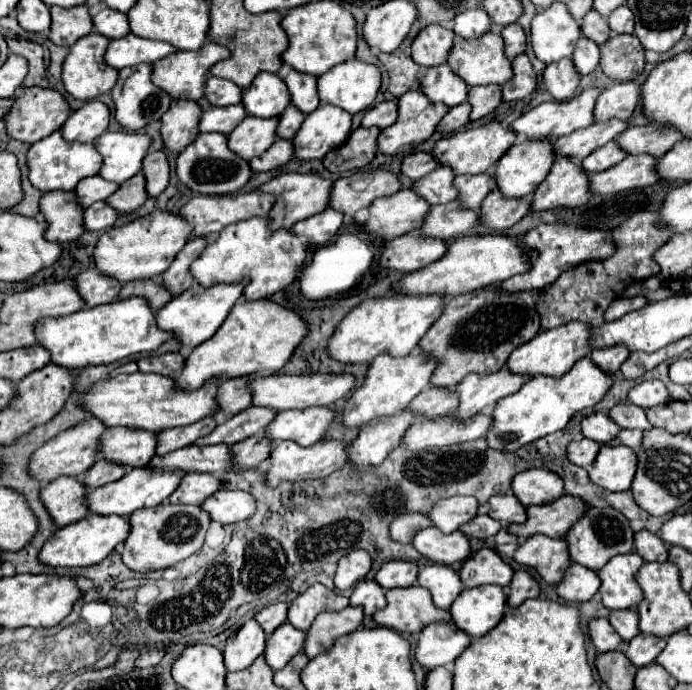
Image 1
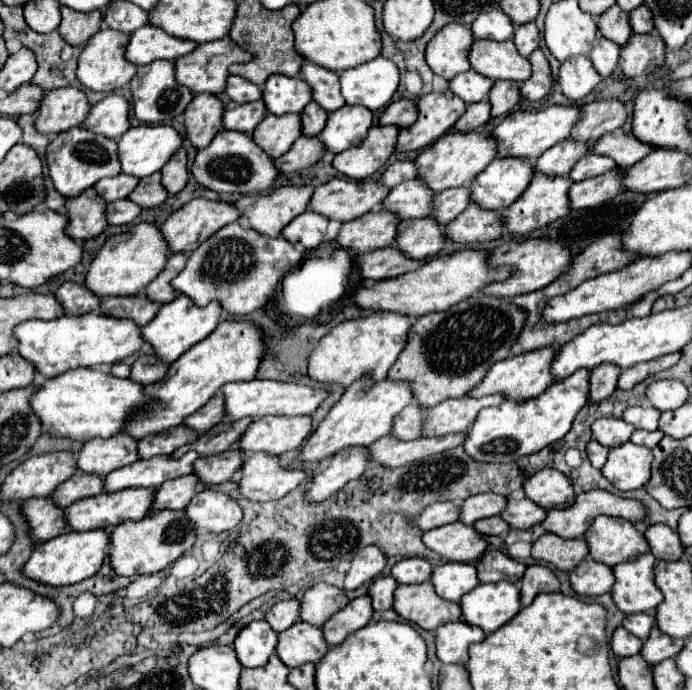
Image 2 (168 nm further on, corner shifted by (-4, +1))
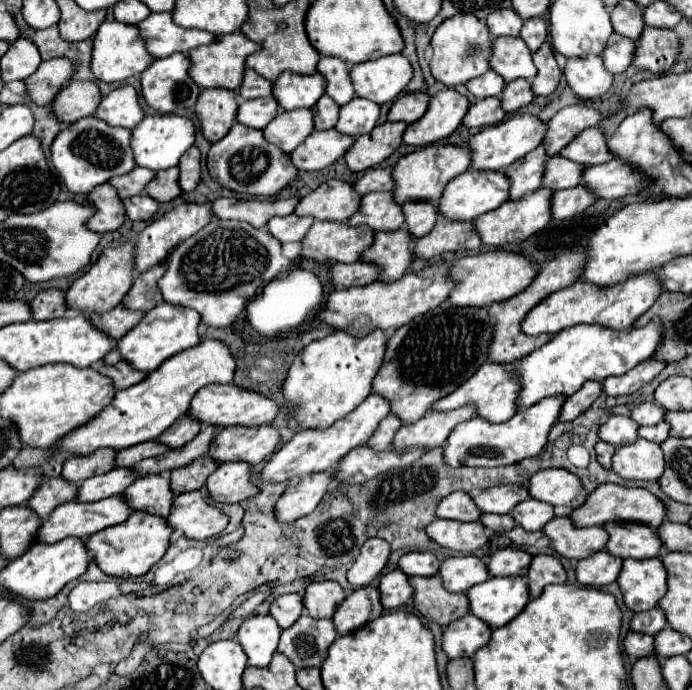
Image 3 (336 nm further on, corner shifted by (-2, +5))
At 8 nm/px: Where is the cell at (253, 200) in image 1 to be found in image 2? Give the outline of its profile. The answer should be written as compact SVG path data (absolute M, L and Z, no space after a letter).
M193 198L191 202L187 202L185 206L181 206L179 210L175 210L161 226L161 234L163 240L167 242L169 254L175 252L189 252L195 250L201 242L205 242L205 238L213 236L221 226L237 222L241 214L237 214L237 210L233 210L233 204L227 202L215 202L215 200L207 200L207 198Z

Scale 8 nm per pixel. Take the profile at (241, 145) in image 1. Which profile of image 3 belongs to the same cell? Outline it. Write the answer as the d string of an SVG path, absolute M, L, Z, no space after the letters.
M311 110L279 112L263 128L263 136L267 138L267 142L279 146L287 154L291 154L311 132L313 132L313 114L311 114Z

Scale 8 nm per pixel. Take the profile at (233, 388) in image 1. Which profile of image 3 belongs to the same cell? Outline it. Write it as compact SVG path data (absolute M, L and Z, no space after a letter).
M185 414L159 436L159 442L167 444L169 448L181 448L189 440L193 440L199 434L199 430L201 430L201 422L191 422L191 418L187 418Z

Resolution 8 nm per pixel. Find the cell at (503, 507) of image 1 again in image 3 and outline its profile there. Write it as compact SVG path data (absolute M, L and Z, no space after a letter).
M529 498L523 504L515 506L511 510L511 516L521 528L535 532L535 530L541 530L553 518L553 506Z

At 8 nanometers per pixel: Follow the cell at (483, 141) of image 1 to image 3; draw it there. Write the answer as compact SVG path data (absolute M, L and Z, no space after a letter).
M429 144L425 148L419 148L411 154L405 154L395 164L395 198L403 204L409 200L431 200L439 202L443 188L451 178L463 174L471 164L471 154L467 154L465 146L453 146L453 144Z

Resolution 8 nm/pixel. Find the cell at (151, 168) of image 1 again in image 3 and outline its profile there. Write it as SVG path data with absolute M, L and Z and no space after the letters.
M191 146L191 150L187 150L187 154L183 154L183 158L179 160L179 186L183 192L191 192L201 176L201 164L199 164L199 148Z

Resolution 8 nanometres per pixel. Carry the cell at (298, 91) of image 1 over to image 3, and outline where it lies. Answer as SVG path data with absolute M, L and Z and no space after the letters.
M323 56L317 64L317 72L323 74L327 86L325 86L325 94L329 98L333 98L339 106L347 104L353 96L353 84L349 78L349 64L343 62L341 58L333 58L333 56Z

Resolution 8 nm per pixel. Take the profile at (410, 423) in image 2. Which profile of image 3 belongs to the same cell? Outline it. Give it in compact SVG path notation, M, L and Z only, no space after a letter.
M389 414L387 418L383 418L383 422L375 430L375 434L369 438L367 446L371 446L373 450L387 450L395 438L395 432L401 426L403 426L403 422L399 422L399 418L395 418L395 414Z

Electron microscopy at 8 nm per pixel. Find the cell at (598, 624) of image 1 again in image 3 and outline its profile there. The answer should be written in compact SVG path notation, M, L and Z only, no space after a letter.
M627 632L623 646L629 658L645 658L653 654L653 636L639 634L639 632Z

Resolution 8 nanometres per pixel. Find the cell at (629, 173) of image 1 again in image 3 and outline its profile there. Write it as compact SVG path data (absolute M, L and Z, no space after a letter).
M577 184L567 190L557 190L553 192L551 214L553 218L571 218L575 214L581 214L595 200L595 194L591 194L591 190L587 190L587 186L583 184Z

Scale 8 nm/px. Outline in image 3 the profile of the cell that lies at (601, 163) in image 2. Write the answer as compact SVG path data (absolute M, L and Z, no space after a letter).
M551 156L547 160L547 170L543 178L543 186L551 190L573 188L579 184L579 174L583 174L585 166L575 166L575 162L563 156Z

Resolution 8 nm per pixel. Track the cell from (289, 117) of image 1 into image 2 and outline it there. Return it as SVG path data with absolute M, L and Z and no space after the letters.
M311 102L311 104L305 106L305 110L301 112L303 134L305 134L305 136L317 136L317 134L325 128L325 120L327 120L327 112L325 112L317 102Z

